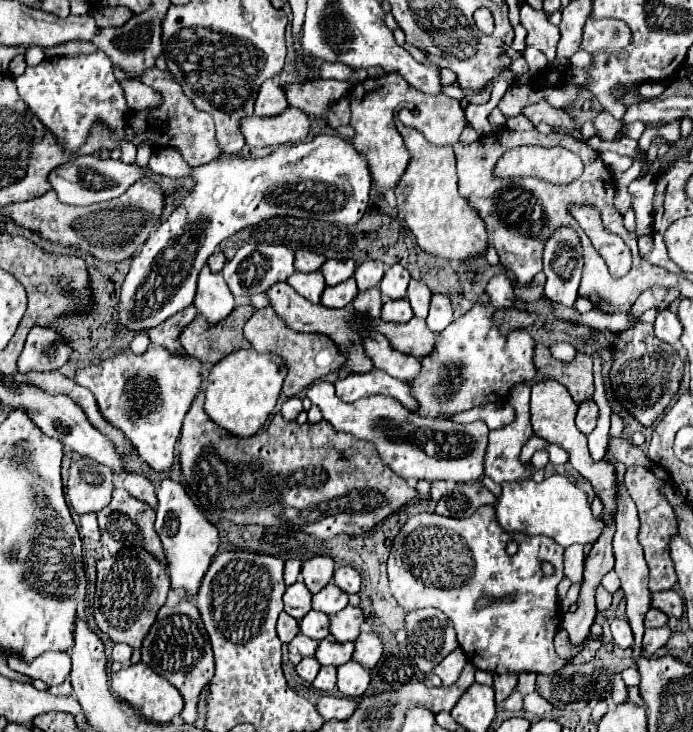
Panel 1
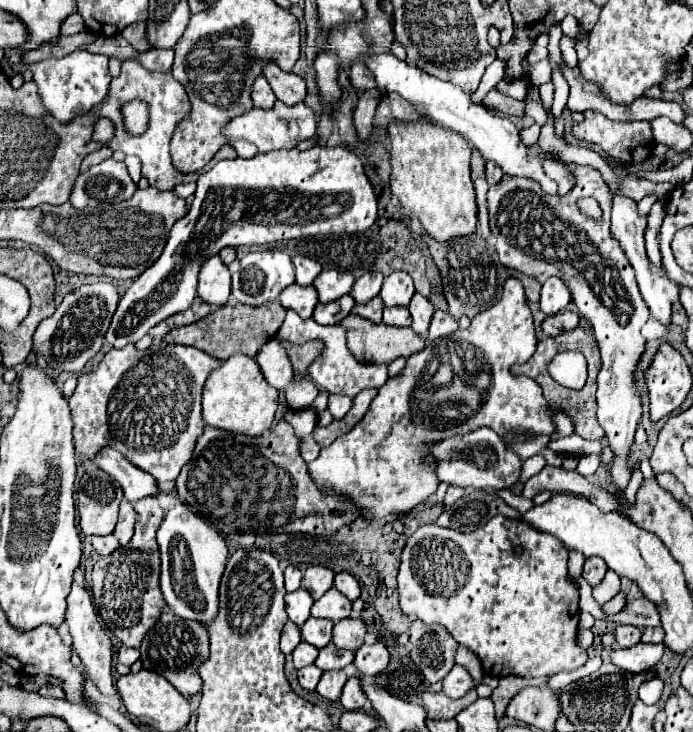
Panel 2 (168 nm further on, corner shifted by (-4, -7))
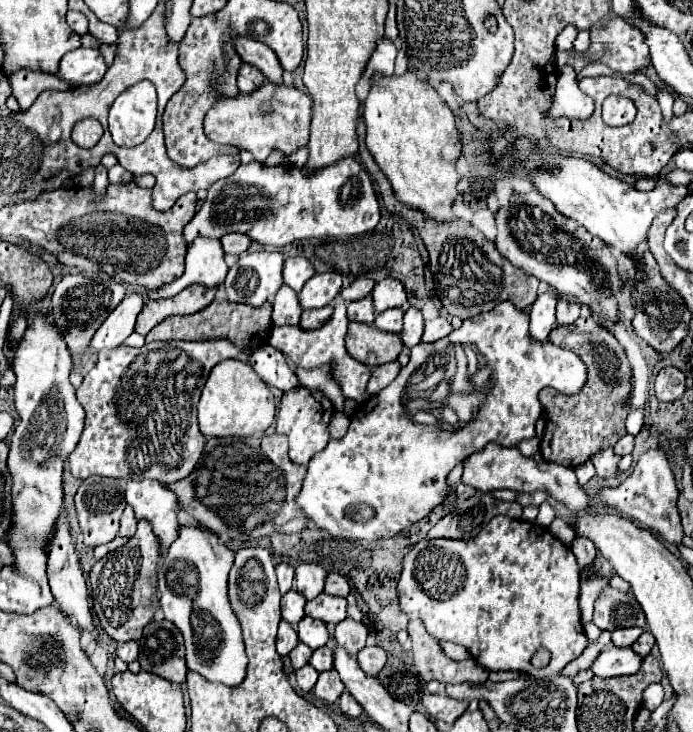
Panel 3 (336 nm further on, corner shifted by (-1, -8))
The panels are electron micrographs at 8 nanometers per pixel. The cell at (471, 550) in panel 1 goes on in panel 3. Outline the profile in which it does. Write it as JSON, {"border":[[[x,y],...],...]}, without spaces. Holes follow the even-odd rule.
{"border":[[[496,516],[476,538],[470,540],[420,540],[404,556],[404,568],[396,590],[400,608],[408,616],[418,616],[434,638],[466,646],[472,658],[490,672],[514,670],[534,674],[538,678],[554,676],[568,662],[576,660],[588,646],[588,638],[578,618],[580,568],[576,558],[570,548],[566,548],[548,532],[548,528],[530,524],[526,520]],[[540,646],[552,654],[552,660],[546,668],[534,668],[530,662]]]}

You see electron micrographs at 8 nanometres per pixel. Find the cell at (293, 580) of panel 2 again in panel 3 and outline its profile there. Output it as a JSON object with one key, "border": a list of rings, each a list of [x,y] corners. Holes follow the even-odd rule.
{"border":[[[278,564],[276,566],[276,574],[278,574],[280,594],[286,594],[292,588],[292,582],[294,582],[294,566],[290,566],[290,564]]]}

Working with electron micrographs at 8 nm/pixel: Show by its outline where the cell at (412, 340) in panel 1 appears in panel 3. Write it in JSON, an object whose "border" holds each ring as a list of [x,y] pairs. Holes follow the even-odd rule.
{"border":[[[350,322],[346,334],[346,350],[358,362],[368,366],[382,366],[392,362],[402,352],[400,334],[390,334],[378,330],[374,324],[364,322]]]}

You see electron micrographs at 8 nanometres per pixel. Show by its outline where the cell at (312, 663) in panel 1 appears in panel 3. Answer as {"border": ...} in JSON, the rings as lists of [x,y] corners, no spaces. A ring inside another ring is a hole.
{"border":[[[306,664],[304,668],[300,668],[300,670],[296,672],[296,682],[298,682],[298,688],[300,688],[302,692],[310,692],[310,690],[314,688],[316,680],[318,680],[318,672],[316,672],[310,664]]]}

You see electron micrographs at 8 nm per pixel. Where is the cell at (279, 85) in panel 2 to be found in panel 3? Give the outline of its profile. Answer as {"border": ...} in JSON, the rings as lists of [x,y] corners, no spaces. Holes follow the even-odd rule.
{"border":[[[238,38],[234,42],[234,46],[236,46],[236,52],[240,54],[242,62],[256,66],[266,76],[268,82],[274,82],[276,86],[284,84],[284,70],[280,66],[276,54],[270,48],[266,48],[262,42],[256,42],[250,38]]]}

